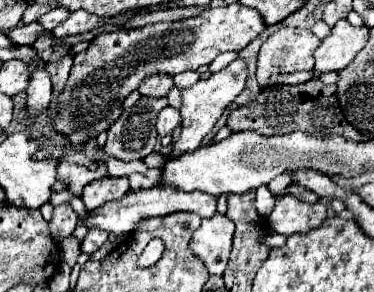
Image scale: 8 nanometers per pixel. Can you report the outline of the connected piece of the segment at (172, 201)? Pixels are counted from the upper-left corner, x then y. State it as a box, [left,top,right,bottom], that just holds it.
[84,188,216,234]

